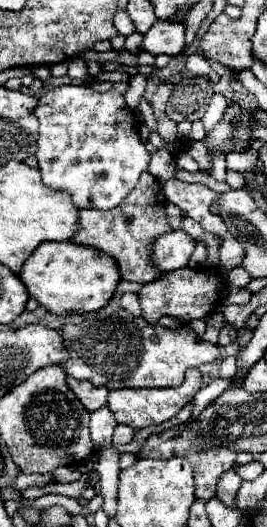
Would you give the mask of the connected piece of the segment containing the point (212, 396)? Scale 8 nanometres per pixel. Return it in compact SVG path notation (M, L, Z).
M216 378L214 382L210 382L208 386L200 388L196 398L194 398L194 406L192 406L192 418L198 414L200 408L204 408L208 402L216 400L224 390L228 390L232 386L232 380L230 378Z

